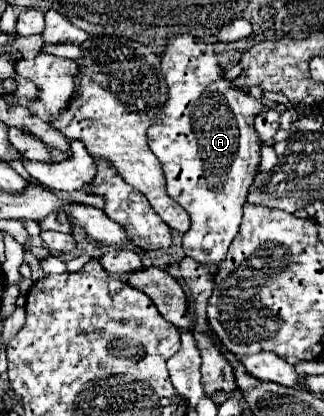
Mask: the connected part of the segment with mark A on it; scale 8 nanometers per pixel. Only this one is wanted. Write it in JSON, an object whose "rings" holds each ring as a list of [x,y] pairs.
{"rings":[[[183,34],[171,38],[165,56],[161,60],[163,76],[169,86],[167,104],[163,106],[161,116],[155,124],[147,130],[149,146],[153,154],[163,164],[165,180],[167,180],[167,194],[181,204],[187,214],[191,216],[191,228],[183,234],[183,250],[187,256],[197,260],[199,264],[215,270],[223,256],[227,256],[227,248],[235,238],[239,224],[241,224],[241,208],[245,204],[245,196],[259,166],[259,146],[261,140],[253,128],[253,116],[263,112],[263,106],[253,100],[243,90],[235,88],[231,82],[223,80],[223,70],[217,66],[217,58],[211,50],[211,44]]]}

